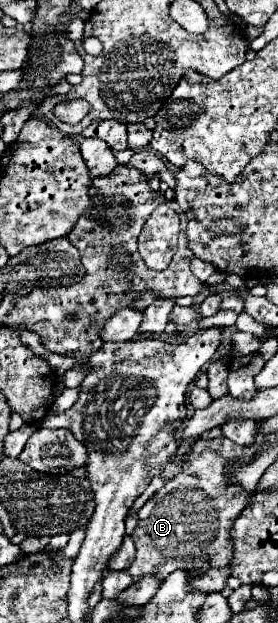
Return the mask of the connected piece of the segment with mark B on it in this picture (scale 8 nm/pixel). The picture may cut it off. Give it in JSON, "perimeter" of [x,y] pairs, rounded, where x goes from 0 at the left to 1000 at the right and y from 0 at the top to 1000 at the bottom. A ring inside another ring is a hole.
{"perimeter":[[[809,701],[752,708],[716,705],[701,711],[701,730],[687,730],[687,743],[673,743],[673,756],[601,772],[500,817],[500,843],[471,859],[493,878],[493,894],[457,913],[486,936],[514,929],[514,923],[558,923],[572,933],[586,933],[629,913],[694,917],[745,904],[745,917],[687,929],[687,949],[788,952],[817,942],[817,904],[831,904],[838,891],[824,852],[838,836],[888,811],[888,801],[874,801],[874,788],[860,788],[845,775],[817,775],[802,743],[817,743],[817,737],[874,737],[874,730],[903,730],[903,724],[831,711]],[[680,894],[694,900],[658,900]]]}

